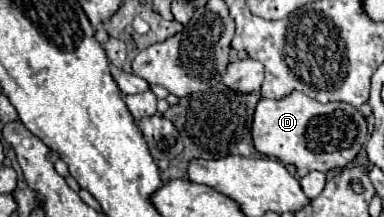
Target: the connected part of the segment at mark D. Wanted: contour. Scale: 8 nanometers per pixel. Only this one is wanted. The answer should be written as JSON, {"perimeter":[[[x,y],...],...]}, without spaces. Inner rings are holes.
{"perimeter":[[[295,91],[283,99],[261,99],[255,109],[251,135],[261,155],[295,165],[297,175],[303,177],[309,171],[329,171],[351,165],[367,141],[367,121],[353,105],[343,101],[323,105]]]}

